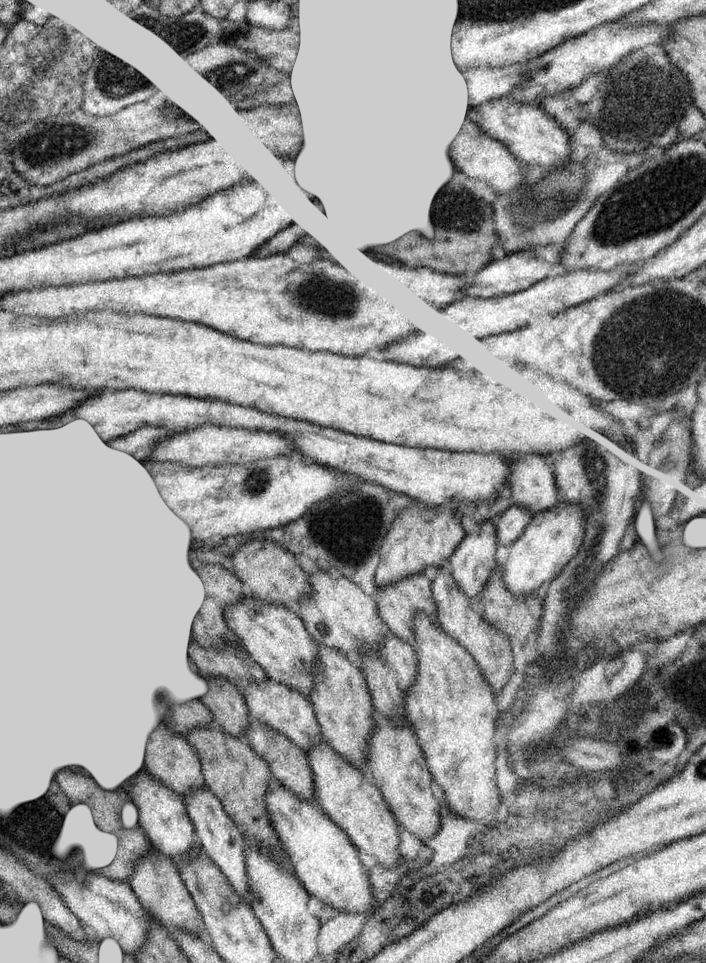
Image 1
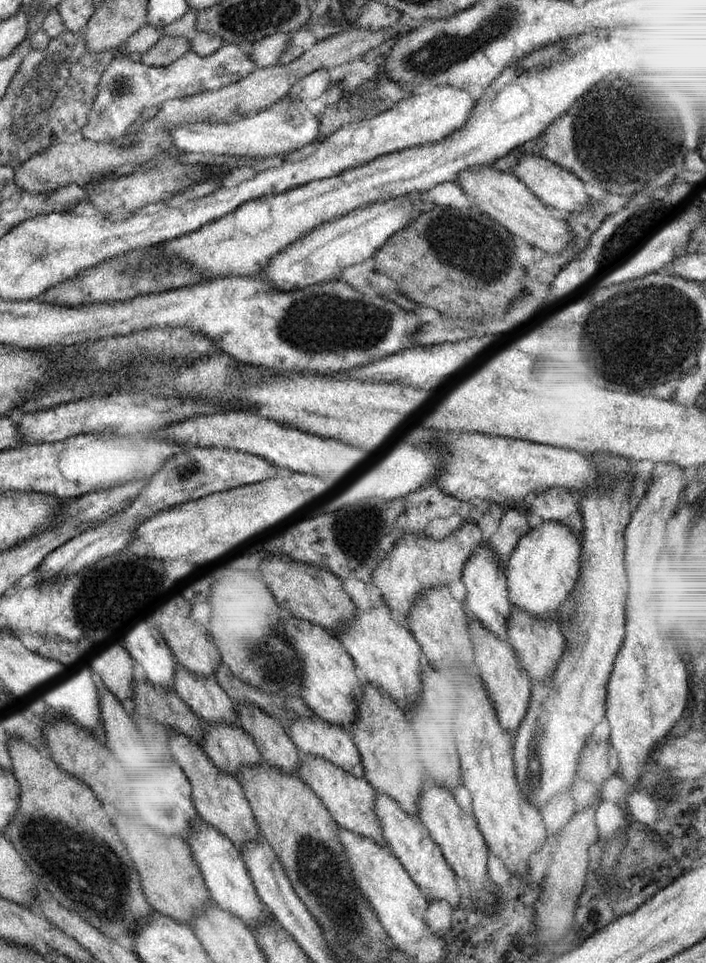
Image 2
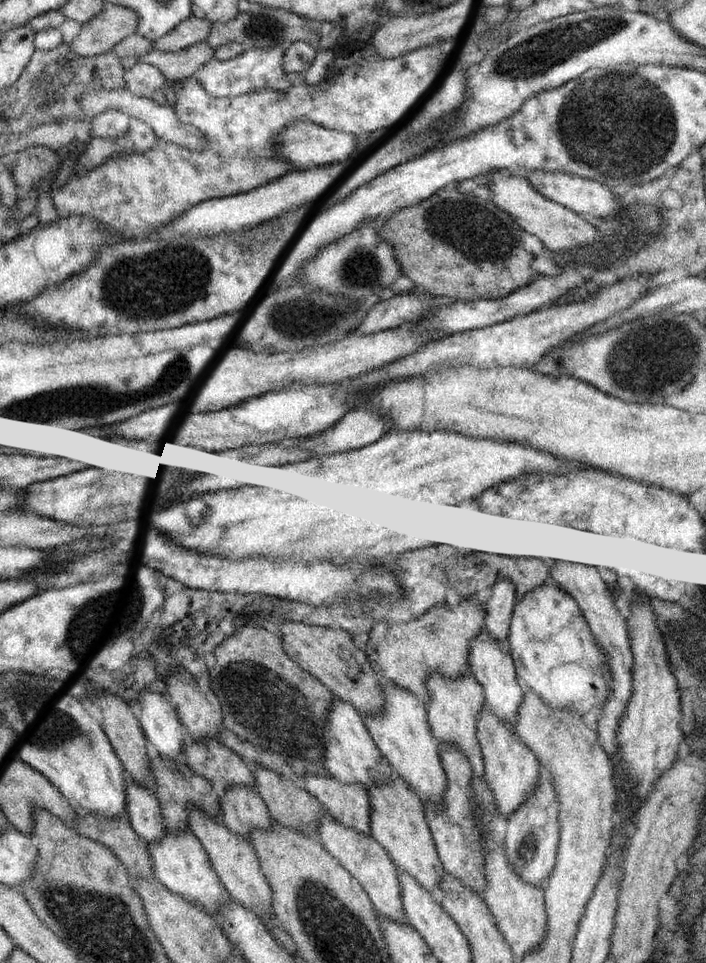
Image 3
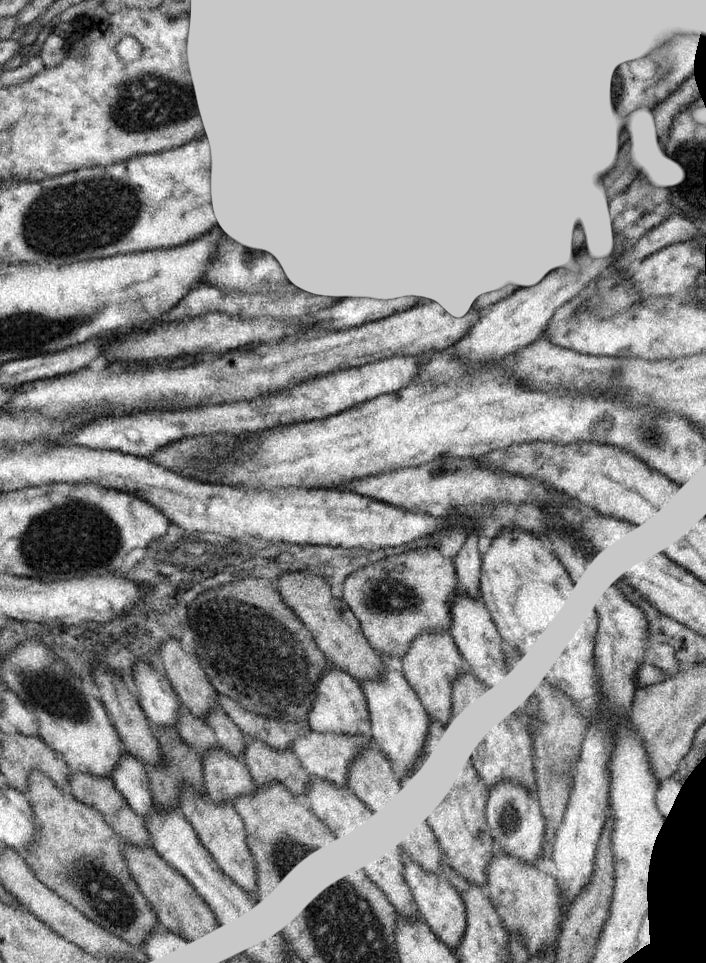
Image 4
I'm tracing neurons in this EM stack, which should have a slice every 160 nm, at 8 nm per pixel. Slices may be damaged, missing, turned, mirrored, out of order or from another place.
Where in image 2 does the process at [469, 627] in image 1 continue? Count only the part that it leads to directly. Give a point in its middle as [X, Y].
[508, 686]

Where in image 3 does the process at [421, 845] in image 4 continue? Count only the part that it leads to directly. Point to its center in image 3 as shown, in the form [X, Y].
[399, 825]

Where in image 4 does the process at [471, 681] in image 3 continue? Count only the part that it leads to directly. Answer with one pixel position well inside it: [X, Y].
[433, 663]

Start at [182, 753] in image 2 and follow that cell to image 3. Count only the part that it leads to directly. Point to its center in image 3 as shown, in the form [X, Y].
[234, 858]

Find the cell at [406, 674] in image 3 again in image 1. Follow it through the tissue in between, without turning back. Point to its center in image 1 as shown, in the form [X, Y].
[414, 543]

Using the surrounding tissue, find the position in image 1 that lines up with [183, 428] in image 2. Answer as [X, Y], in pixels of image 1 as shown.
[161, 403]

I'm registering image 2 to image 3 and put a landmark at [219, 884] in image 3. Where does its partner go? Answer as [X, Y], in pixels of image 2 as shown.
[227, 857]

